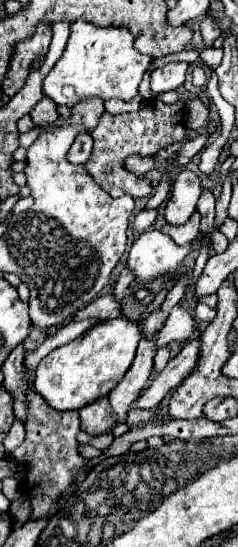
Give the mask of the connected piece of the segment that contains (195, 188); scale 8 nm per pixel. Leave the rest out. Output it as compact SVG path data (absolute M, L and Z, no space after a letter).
M181 169L175 175L169 203L165 207L165 221L169 225L183 225L195 213L197 199L201 195L201 179L189 169Z

